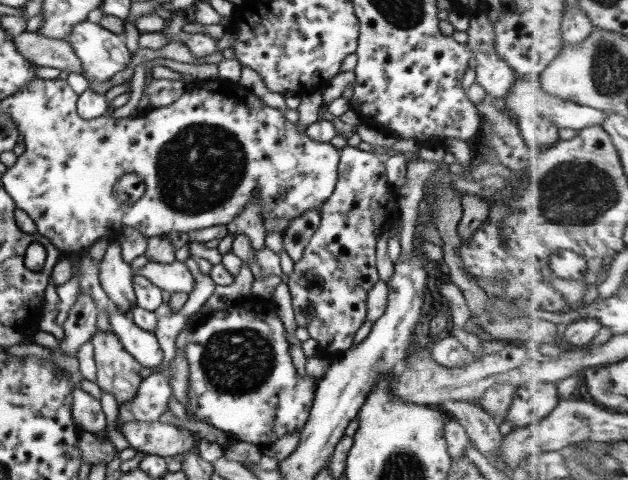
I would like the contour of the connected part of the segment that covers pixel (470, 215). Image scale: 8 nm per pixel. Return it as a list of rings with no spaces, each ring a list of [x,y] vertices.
[[[464,193],[461,195],[463,208],[462,219],[457,227],[461,241],[466,242],[472,234],[487,220],[491,205],[477,195]]]

